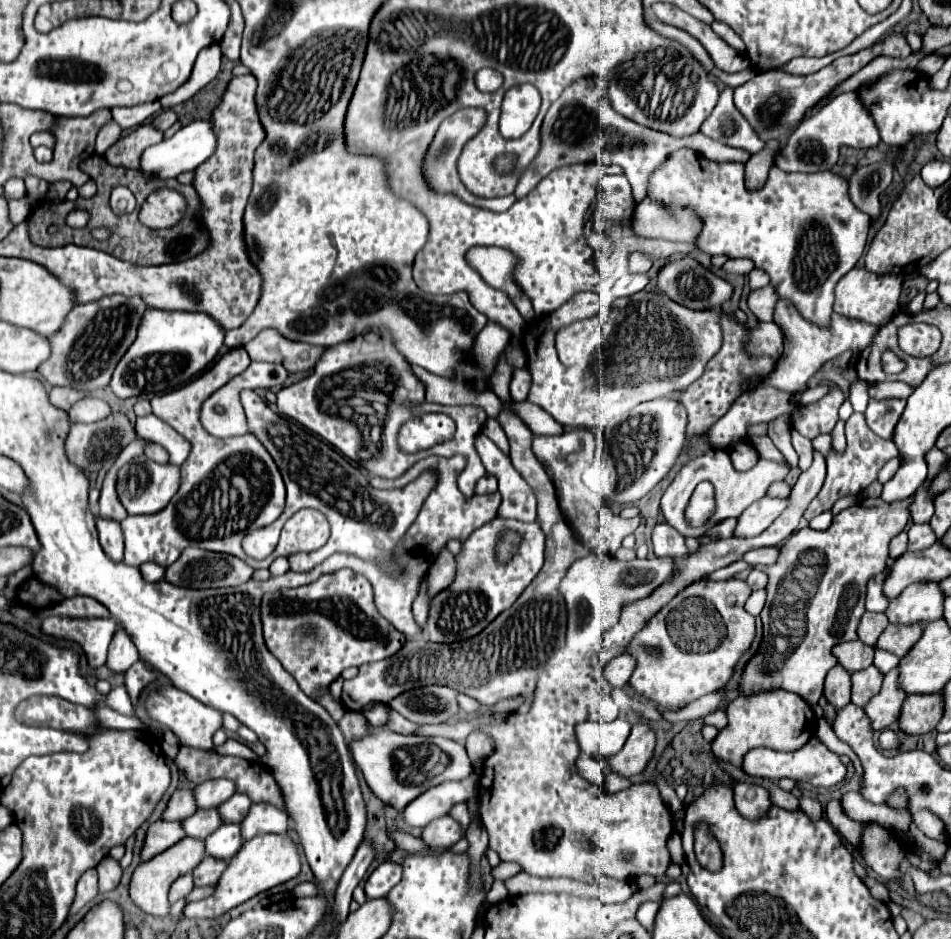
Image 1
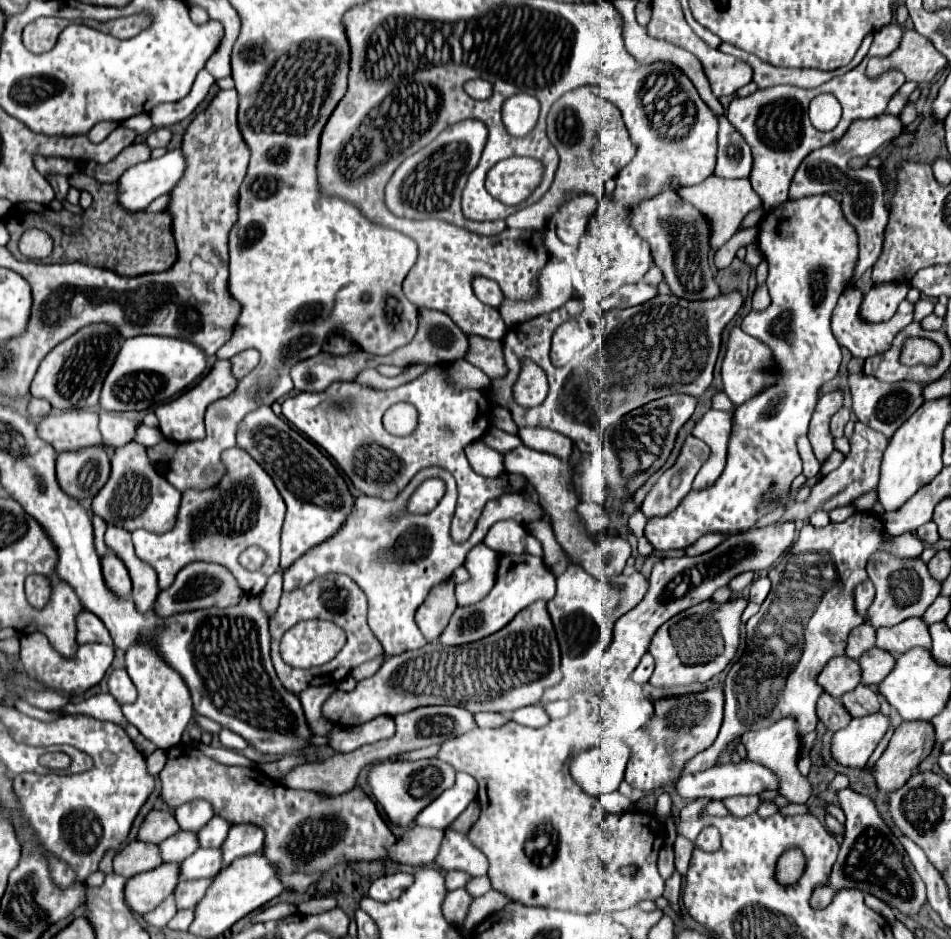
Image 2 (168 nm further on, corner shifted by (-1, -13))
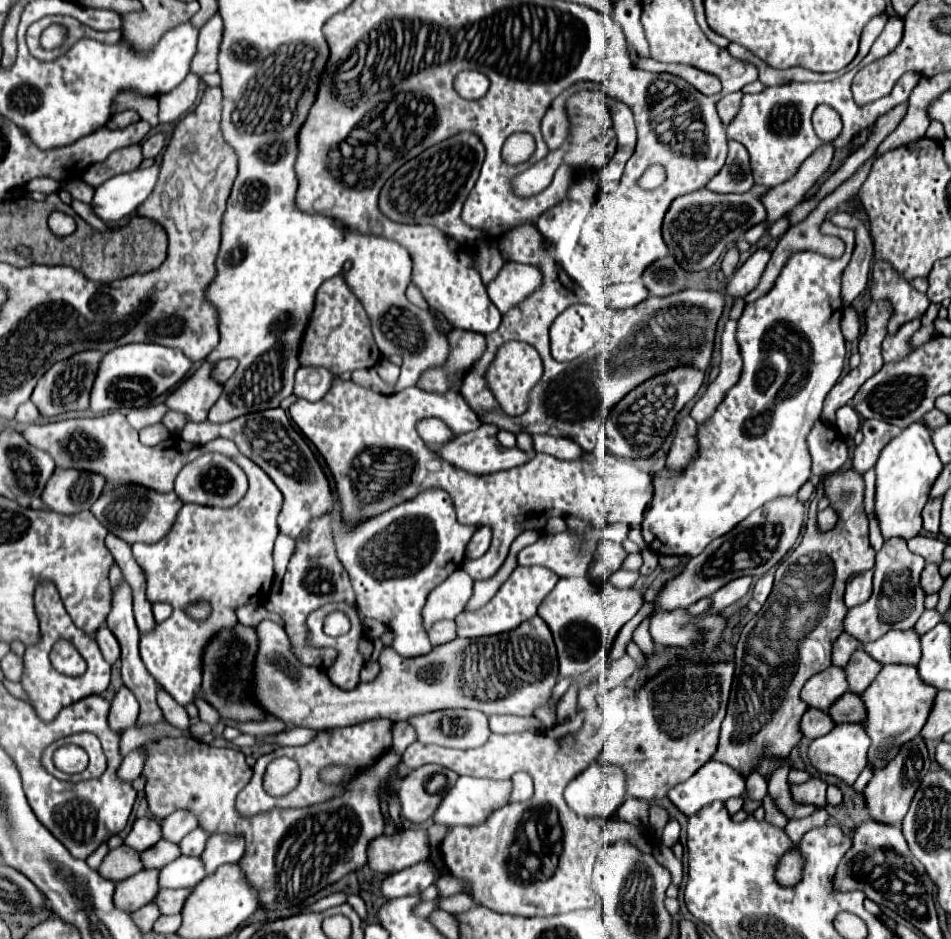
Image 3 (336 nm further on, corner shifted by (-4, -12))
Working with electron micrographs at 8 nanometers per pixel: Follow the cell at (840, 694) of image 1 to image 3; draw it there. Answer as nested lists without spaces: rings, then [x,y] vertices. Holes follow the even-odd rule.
[[[808,709],[802,717],[802,731],[804,731],[804,737],[808,739],[818,739],[826,733],[830,733],[834,729],[834,721],[830,721],[832,717],[828,717],[826,711],[820,711],[820,709]]]

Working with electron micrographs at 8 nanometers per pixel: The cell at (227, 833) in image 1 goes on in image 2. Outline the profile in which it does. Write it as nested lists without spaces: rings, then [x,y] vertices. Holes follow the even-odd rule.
[[[199,848],[183,864],[179,864],[181,880],[215,878],[221,870],[221,850],[219,848]]]

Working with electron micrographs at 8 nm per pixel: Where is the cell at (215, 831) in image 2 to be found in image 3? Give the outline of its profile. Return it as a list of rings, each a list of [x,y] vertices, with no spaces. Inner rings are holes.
[[[194,829],[192,833],[188,833],[182,841],[180,841],[180,849],[184,855],[200,855],[206,849],[206,841],[208,841],[210,833],[204,829]]]

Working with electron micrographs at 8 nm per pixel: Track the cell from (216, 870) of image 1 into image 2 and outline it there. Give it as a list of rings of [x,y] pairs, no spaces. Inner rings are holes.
[[[183,880],[175,886],[175,904],[179,910],[195,908],[195,904],[205,896],[205,890],[209,888],[211,880]]]

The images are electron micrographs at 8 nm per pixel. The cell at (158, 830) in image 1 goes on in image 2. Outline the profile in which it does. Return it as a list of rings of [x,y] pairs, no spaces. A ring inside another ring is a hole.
[[[129,842],[113,858],[113,872],[123,878],[131,878],[135,874],[153,870],[159,864],[161,864],[161,856],[159,856],[159,848],[155,844]]]

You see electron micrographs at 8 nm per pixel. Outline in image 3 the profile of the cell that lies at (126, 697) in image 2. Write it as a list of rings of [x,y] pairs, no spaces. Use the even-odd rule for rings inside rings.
[[[122,685],[110,705],[110,717],[108,717],[110,727],[114,727],[114,731],[122,733],[126,727],[136,723],[138,713],[140,713],[140,705],[138,705],[134,693],[126,685]]]

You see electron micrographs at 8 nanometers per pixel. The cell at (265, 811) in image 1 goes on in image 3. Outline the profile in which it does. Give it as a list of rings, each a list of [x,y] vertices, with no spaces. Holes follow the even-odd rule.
[[[228,833],[212,835],[202,853],[206,871],[214,873],[224,863],[238,863],[244,857],[244,851],[246,851],[244,837],[228,835]]]

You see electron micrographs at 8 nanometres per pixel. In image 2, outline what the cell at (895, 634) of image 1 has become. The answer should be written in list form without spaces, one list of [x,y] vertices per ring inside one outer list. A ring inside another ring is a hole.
[[[871,648],[857,662],[861,666],[861,682],[865,686],[875,686],[889,674],[891,666],[895,666],[895,656],[879,648]]]

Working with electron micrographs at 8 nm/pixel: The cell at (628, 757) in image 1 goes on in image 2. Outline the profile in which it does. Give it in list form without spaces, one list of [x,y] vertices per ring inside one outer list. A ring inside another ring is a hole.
[[[721,686],[707,688],[697,694],[669,696],[653,702],[653,718],[637,734],[633,734],[631,740],[627,740],[631,758],[625,770],[625,782],[635,790],[653,792],[677,780],[685,768],[685,762],[715,742],[723,720],[723,702],[725,698]]]

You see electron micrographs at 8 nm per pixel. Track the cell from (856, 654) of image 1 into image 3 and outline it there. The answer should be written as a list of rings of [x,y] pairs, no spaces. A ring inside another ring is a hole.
[[[830,665],[822,673],[814,675],[802,689],[802,699],[816,709],[828,711],[848,691],[848,679],[844,667]]]

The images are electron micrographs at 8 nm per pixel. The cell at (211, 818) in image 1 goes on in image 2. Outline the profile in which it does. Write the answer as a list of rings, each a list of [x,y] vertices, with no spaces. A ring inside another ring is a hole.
[[[177,832],[159,844],[159,852],[163,854],[163,862],[183,862],[197,848],[199,848],[197,834],[193,834],[193,832]]]

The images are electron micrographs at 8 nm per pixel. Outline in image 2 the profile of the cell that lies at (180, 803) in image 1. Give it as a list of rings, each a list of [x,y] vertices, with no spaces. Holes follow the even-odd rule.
[[[151,810],[145,816],[145,820],[137,832],[137,840],[149,842],[149,844],[159,844],[165,838],[173,836],[175,832],[179,832],[179,826],[177,826],[171,810]]]

